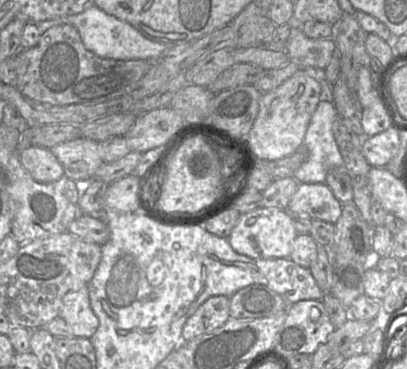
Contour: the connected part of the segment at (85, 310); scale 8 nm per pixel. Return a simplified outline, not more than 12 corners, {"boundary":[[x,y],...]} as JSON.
{"boundary":[[87,285],[63,296],[59,316],[76,337],[90,338],[99,319]]}

